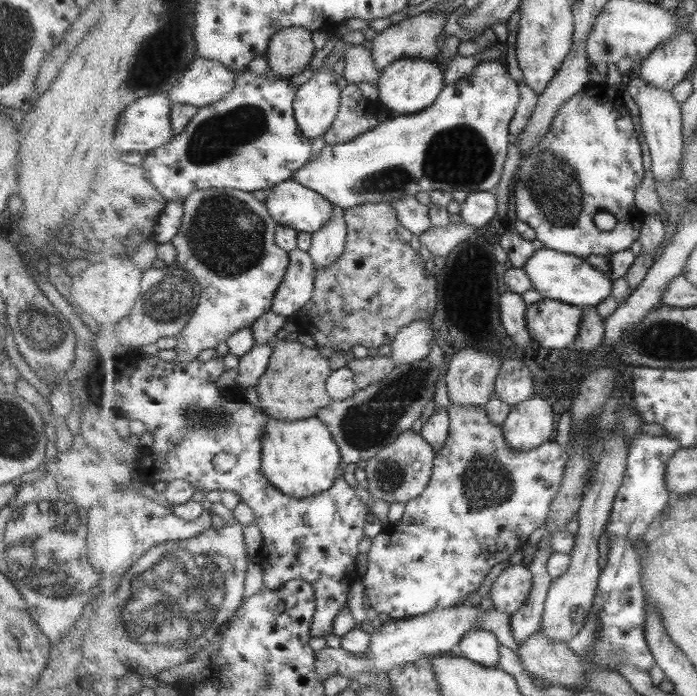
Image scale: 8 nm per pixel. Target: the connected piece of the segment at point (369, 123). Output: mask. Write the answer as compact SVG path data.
M357 83L347 84L342 92L342 108L333 126L324 134L326 144L337 146L345 142L354 141L355 138L379 126L377 110L378 101L369 100L365 92Z

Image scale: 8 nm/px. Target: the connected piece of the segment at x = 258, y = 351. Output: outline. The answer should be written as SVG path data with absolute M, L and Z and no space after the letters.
M256 344L251 352L239 358L236 384L244 391L247 388L256 388L259 380L267 371L274 352L273 344Z

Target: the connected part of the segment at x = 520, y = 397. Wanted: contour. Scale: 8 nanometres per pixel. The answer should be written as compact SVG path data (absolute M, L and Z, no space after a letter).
M516 356L505 360L496 381L495 392L500 400L511 406L531 399L535 394L535 386L526 362Z

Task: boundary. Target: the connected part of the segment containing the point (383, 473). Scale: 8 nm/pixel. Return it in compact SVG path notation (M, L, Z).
M412 429L402 432L387 448L380 450L377 457L368 462L366 467L369 494L374 500L403 502L407 504L417 497L421 497L430 485L434 473L434 460L438 454L431 444Z

